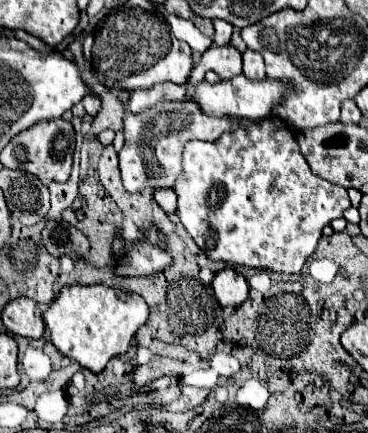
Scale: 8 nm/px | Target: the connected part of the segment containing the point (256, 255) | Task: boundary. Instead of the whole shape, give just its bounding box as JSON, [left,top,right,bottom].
[174,117,350,273]

